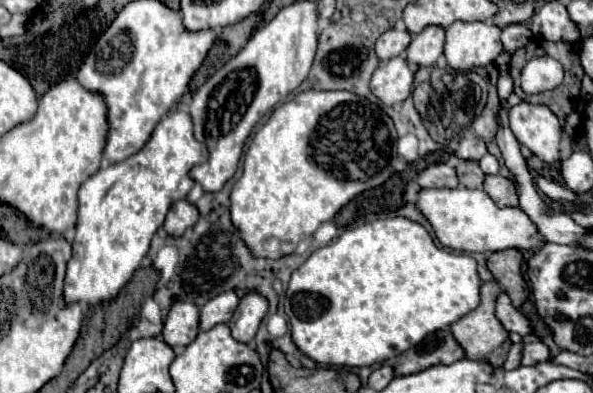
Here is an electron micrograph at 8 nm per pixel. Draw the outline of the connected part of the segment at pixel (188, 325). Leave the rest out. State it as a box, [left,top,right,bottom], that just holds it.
[163,302,199,348]

